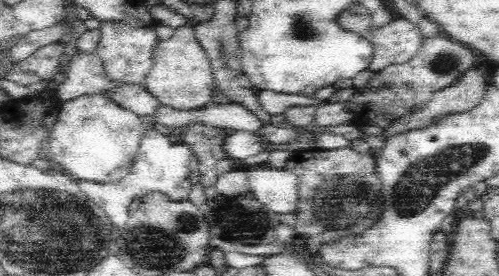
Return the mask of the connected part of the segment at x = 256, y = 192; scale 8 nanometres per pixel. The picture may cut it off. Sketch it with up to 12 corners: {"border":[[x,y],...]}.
{"border":[[290,169],[244,170],[254,199],[292,213],[298,180]]}

